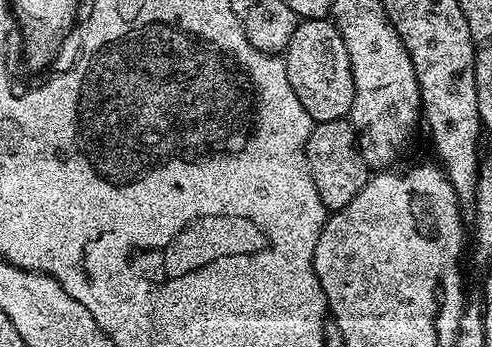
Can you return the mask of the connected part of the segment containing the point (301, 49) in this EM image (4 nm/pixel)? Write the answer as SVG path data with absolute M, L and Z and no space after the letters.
M328 18L301 19L283 50L283 58L287 81L314 124L348 116L353 100L353 72L349 70L349 54L345 52L336 23Z

